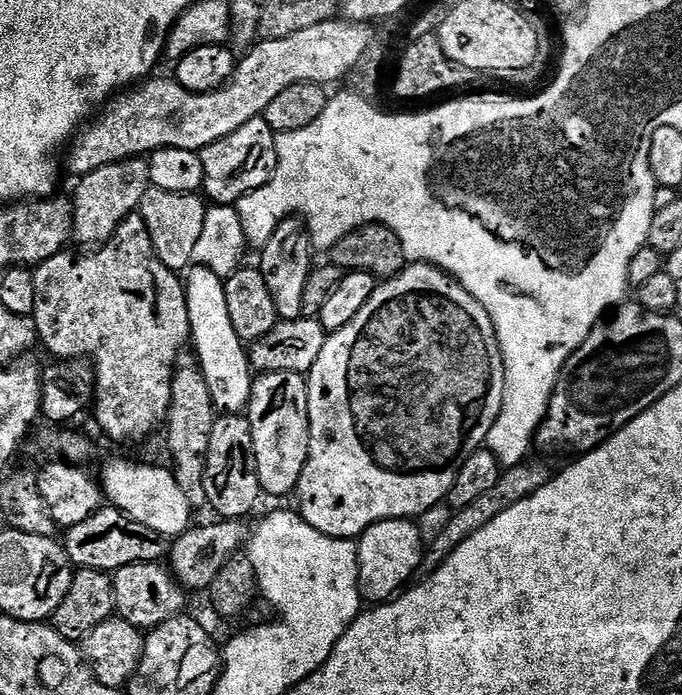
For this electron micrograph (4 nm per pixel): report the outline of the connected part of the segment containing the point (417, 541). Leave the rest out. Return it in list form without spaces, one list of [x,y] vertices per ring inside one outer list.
[[[415,519],[383,520],[370,526],[358,537],[358,547],[360,549],[360,591],[365,601],[372,600],[368,602],[377,605],[393,599],[413,579],[411,576],[416,571],[418,573],[421,571],[426,551],[426,538],[420,532],[419,523]]]

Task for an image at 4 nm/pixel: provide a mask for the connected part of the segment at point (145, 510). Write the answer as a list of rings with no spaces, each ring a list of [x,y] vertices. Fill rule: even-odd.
[[[112,460],[100,473],[102,490],[113,507],[169,538],[182,535],[194,524],[192,504],[177,479],[179,477],[170,468],[168,470],[130,460]]]

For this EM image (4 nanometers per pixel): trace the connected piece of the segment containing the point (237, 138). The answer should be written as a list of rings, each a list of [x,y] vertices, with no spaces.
[[[257,118],[234,130],[234,134],[206,146],[202,150],[202,159],[205,175],[203,195],[213,205],[232,206],[276,177],[276,171],[280,168],[278,134],[267,120]]]

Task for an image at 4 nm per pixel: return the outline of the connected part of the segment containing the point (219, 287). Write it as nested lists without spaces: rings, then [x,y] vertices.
[[[205,266],[191,267],[186,276],[185,291],[188,294],[188,313],[192,323],[191,339],[200,354],[199,365],[212,390],[217,409],[228,414],[240,414],[252,402],[254,369],[249,349],[241,340],[232,321],[232,311],[228,305],[226,282]]]

